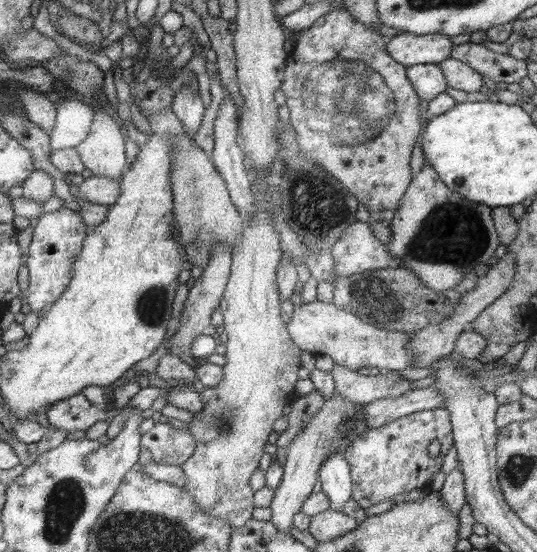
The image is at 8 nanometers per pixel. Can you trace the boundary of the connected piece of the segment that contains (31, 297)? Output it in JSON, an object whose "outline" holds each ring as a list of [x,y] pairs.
{"outline":[[[62,206],[56,212],[42,214],[34,227],[32,241],[28,247],[29,285],[23,291],[31,311],[44,313],[67,291],[71,283],[75,261],[81,252],[87,233],[83,219]]]}

